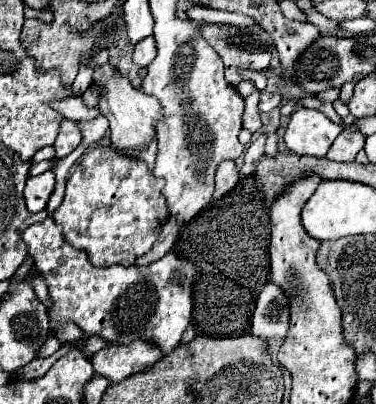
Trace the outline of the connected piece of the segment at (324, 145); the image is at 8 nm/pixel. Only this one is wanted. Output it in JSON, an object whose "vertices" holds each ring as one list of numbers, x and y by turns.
{"vertices":[[299,107,287,125,283,135,285,145,289,151,297,155,311,155,311,157,325,157,329,145,341,129,331,123,323,113,307,107]]}

